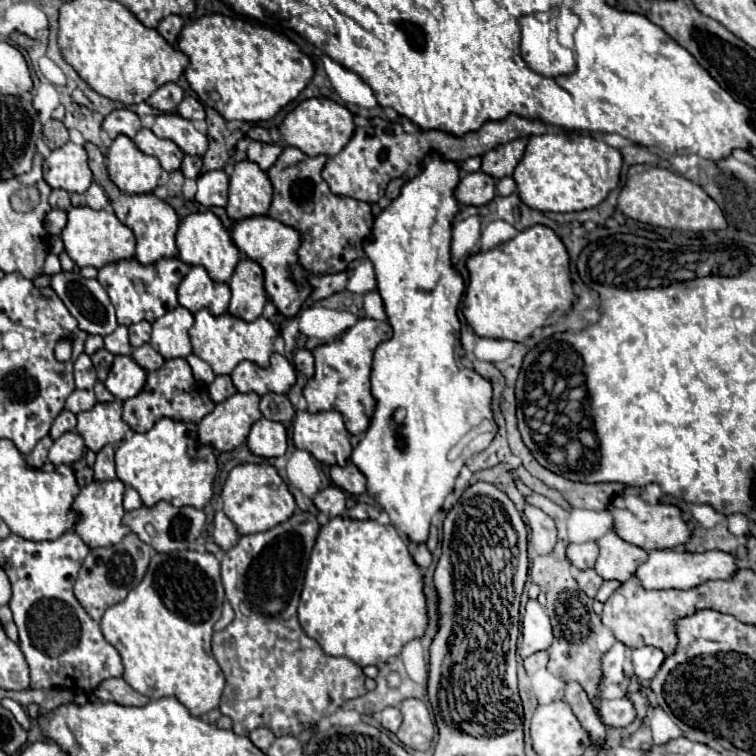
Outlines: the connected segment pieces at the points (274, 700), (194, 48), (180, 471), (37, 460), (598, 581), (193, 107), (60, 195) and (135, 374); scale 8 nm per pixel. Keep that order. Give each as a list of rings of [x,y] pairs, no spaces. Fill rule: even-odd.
[[[295,512],[287,522],[267,532],[241,536],[239,542],[229,552],[225,552],[221,560],[221,580],[225,586],[225,594],[235,610],[235,620],[225,630],[213,634],[213,656],[227,680],[219,710],[233,720],[235,734],[247,736],[251,730],[265,726],[275,736],[299,736],[301,732],[307,732],[309,726],[331,716],[347,700],[363,696],[367,692],[367,676],[363,674],[363,668],[353,664],[349,658],[325,656],[321,646],[303,632],[297,620],[297,604],[303,588],[303,576],[317,534],[319,524],[315,516],[309,512]],[[245,576],[257,576],[257,586],[253,588],[267,590],[267,604],[265,600],[245,600],[245,590],[251,590],[251,586],[243,586]]]
[[[223,14],[201,16],[191,24],[183,26],[177,48],[189,58],[189,66],[185,68],[185,78],[189,86],[195,90],[195,94],[205,106],[215,108],[225,120],[271,120],[285,104],[289,104],[301,94],[301,90],[309,84],[315,72],[313,62],[285,34],[255,26],[243,18],[231,18]]]
[[[161,418],[149,432],[135,434],[119,446],[115,452],[117,478],[123,484],[133,486],[147,508],[155,506],[159,500],[165,500],[173,506],[203,508],[213,496],[217,460],[211,446],[195,448],[195,438],[195,424],[181,424],[171,418]]]
[[[49,436],[41,438],[41,440],[37,442],[37,446],[33,448],[33,452],[25,456],[25,458],[27,458],[27,464],[33,466],[33,468],[41,468],[41,466],[47,462],[47,452],[49,452],[51,444],[53,444],[53,440],[51,440]]]
[[[583,570],[583,572],[579,572],[577,582],[579,582],[579,588],[581,588],[589,598],[595,598],[597,590],[599,590],[601,584],[603,584],[603,578],[601,578],[595,570]]]
[[[185,96],[185,98],[179,102],[177,114],[181,114],[181,116],[187,118],[187,120],[203,120],[203,118],[205,118],[203,106],[201,106],[195,98],[191,98],[191,96]]]
[[[53,190],[49,196],[49,204],[51,208],[61,208],[61,210],[69,210],[71,202],[69,202],[69,192],[65,190]]]
[[[117,356],[105,386],[117,400],[125,402],[143,390],[145,378],[147,372],[131,356]]]

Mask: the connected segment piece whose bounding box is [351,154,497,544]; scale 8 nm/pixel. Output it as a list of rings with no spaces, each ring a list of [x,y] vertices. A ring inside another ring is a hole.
[[[431,154],[423,164],[419,176],[401,188],[401,194],[373,220],[371,240],[365,238],[363,248],[371,260],[377,286],[385,302],[385,312],[393,328],[393,338],[381,342],[373,356],[371,368],[371,392],[377,398],[377,408],[371,418],[371,426],[363,440],[351,454],[351,462],[367,478],[367,494],[387,512],[391,524],[415,544],[427,542],[431,518],[441,510],[445,498],[453,492],[455,480],[465,460],[485,450],[497,434],[497,424],[491,412],[491,384],[479,378],[475,370],[467,370],[461,364],[461,334],[457,306],[465,292],[463,278],[451,264],[451,220],[459,210],[453,190],[459,182],[459,166],[455,162],[443,162],[437,154]],[[467,434],[463,454],[449,460],[449,452]]]

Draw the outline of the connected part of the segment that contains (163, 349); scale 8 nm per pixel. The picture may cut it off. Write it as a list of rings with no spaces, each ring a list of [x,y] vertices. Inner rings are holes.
[[[177,306],[175,310],[167,312],[163,318],[157,318],[153,322],[153,332],[151,332],[151,346],[165,358],[187,358],[193,348],[189,342],[189,328],[193,326],[193,314]]]

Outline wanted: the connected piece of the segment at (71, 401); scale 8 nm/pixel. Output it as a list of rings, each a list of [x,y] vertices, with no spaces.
[[[73,390],[65,402],[65,410],[79,414],[83,410],[91,410],[95,406],[95,394],[91,390]]]

